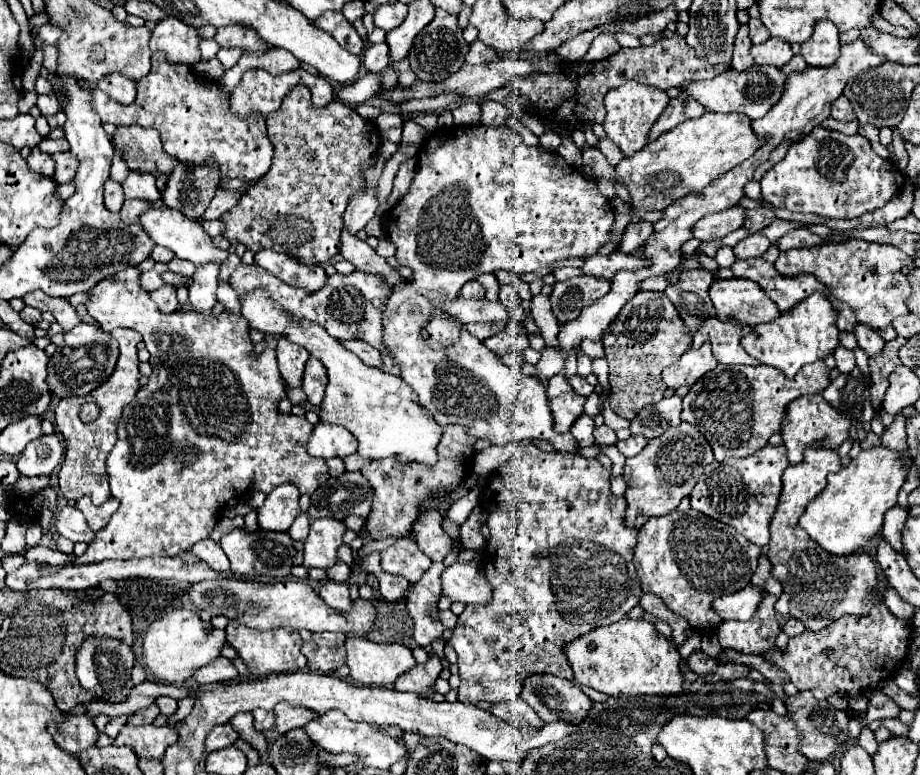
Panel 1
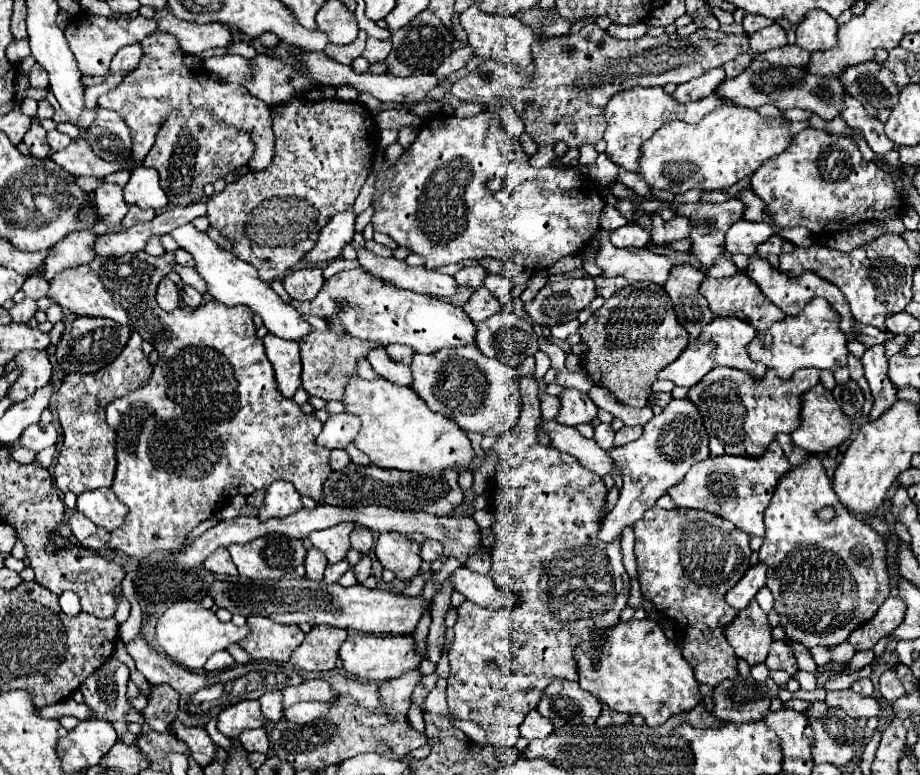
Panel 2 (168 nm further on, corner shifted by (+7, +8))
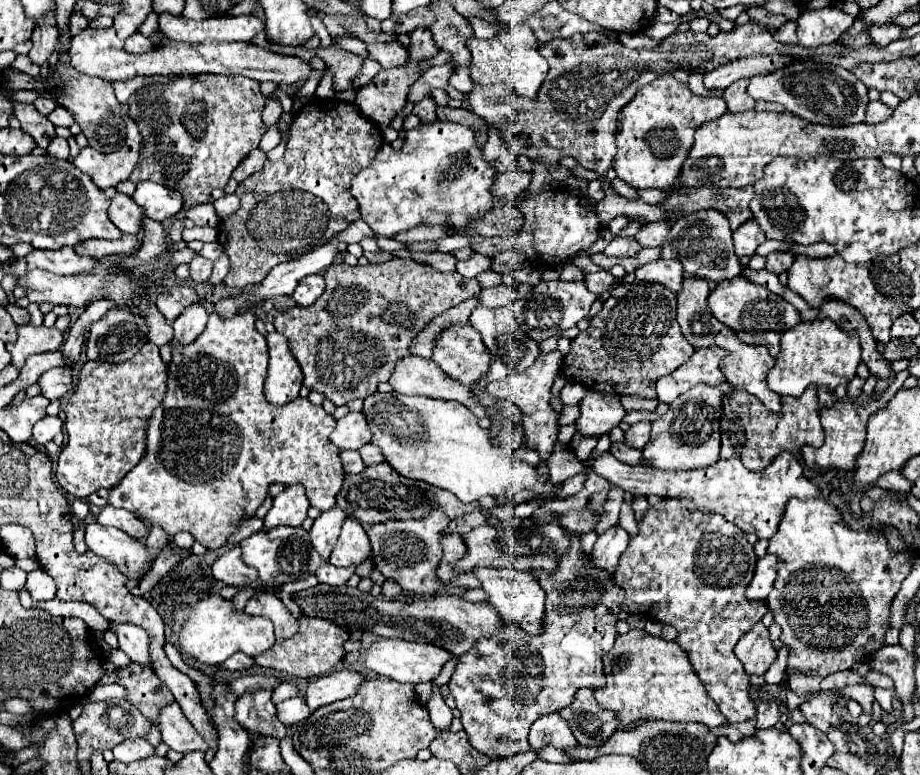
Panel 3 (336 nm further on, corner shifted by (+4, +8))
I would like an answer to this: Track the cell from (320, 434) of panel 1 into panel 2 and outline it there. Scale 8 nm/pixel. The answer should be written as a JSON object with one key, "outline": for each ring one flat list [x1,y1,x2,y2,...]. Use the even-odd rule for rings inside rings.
{"outline":[[337,413,329,415,329,419,323,423,321,433,317,435,317,445,327,449,345,449,347,443,355,439,359,433,359,419,349,413]]}

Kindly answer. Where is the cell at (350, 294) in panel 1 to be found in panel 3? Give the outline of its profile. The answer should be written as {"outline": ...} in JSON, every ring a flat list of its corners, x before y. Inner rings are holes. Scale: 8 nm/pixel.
{"outline":[[472,325,450,327,438,339,432,361,438,363,452,379,470,385,486,377,492,355,484,347,480,333]]}

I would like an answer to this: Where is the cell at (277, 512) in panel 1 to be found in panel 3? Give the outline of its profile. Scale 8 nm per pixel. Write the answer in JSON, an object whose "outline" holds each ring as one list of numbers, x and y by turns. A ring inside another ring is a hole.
{"outline":[[288,485,286,491,282,491,280,495,274,497,272,509,264,517,264,527,266,529,280,527,280,525,298,527,306,519,308,507,310,507,310,503,308,503,304,487,302,485]]}

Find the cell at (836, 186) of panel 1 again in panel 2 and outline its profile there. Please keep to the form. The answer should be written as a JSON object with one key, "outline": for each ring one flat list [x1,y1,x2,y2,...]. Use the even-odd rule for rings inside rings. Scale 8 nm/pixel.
{"outline":[[813,127,803,129,801,133,797,133,797,135,791,139,791,145,789,145,783,153,775,155,773,159,767,159,767,161,757,169,757,173,753,173,753,177,751,177,751,189,755,191,755,195,759,195,759,197,767,203,767,213,771,215,771,219,775,219,775,223,779,223,781,227,807,227,811,233,817,233,817,235,819,235,819,233,841,231,843,227,849,227,851,223,859,223,859,221,879,221,879,223,887,223,887,225,891,225,891,223,897,221,897,217,899,217,899,209,903,207,901,197,895,193,895,185,893,185,891,175,889,175,887,171,883,171,877,163,873,163,873,161,865,161,863,155,861,155,861,151,859,151,859,147,857,147,857,143,855,143,855,139,851,139,851,137,839,137,839,135,831,135,831,133,825,133,825,131,819,131,819,129,813,129]]}

